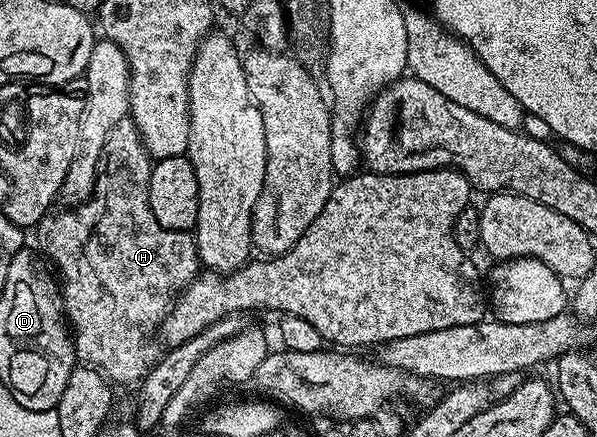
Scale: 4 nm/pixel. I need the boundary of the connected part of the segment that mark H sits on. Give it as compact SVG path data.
M130 116L121 119L105 139L91 196L78 207L64 208L60 217L48 216L41 225L42 252L48 262L59 264L63 307L68 322L73 326L76 358L83 360L84 357L88 366L98 369L116 386L134 386L142 382L159 362L161 349L157 344L157 334L176 297L195 280L201 269L194 236L182 229L161 227L161 223L157 223L157 215L153 215L153 207L149 207L152 164L153 158L143 145L134 121Z

